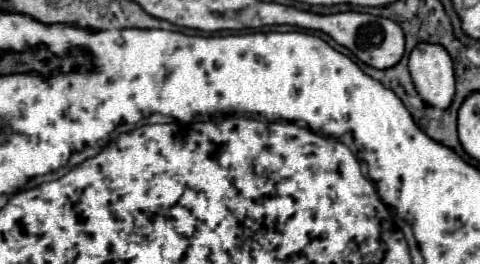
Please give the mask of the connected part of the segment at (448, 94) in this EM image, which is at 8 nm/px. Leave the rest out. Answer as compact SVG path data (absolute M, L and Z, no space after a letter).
M418 44L410 54L410 76L418 96L434 108L446 110L454 98L454 70L448 52L438 44Z

